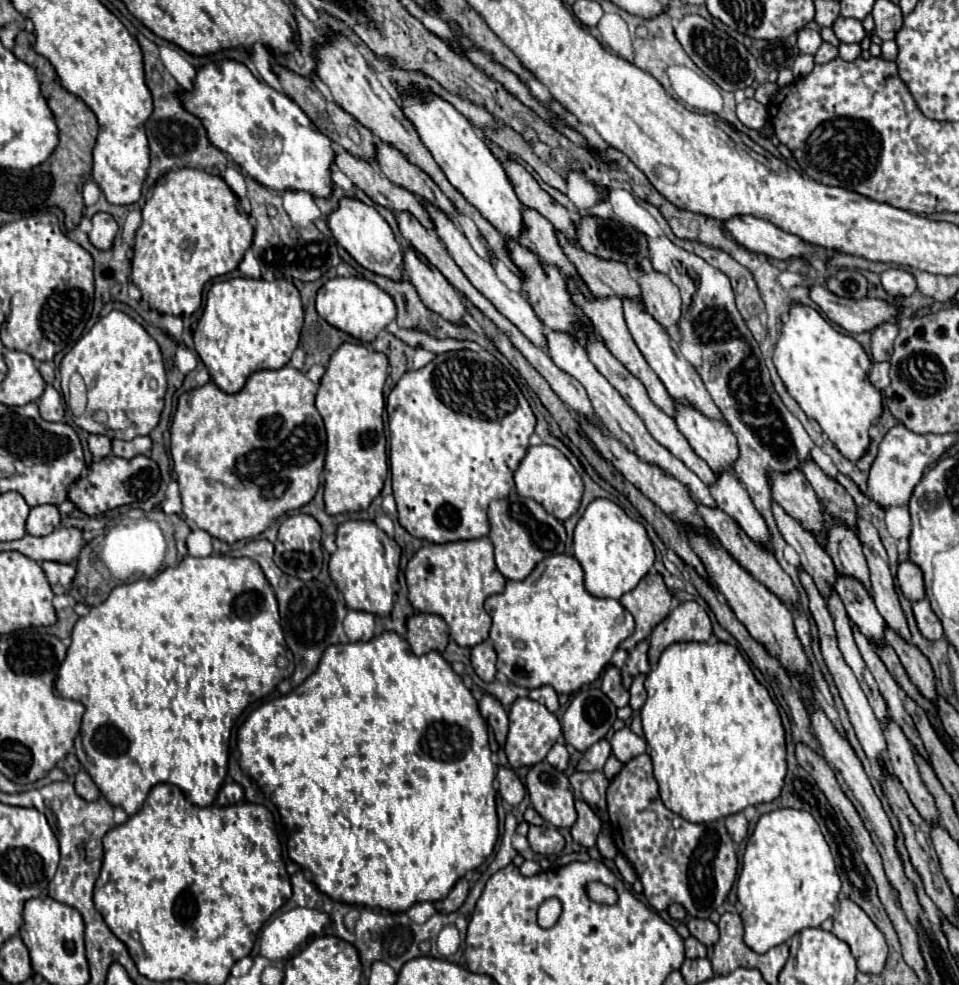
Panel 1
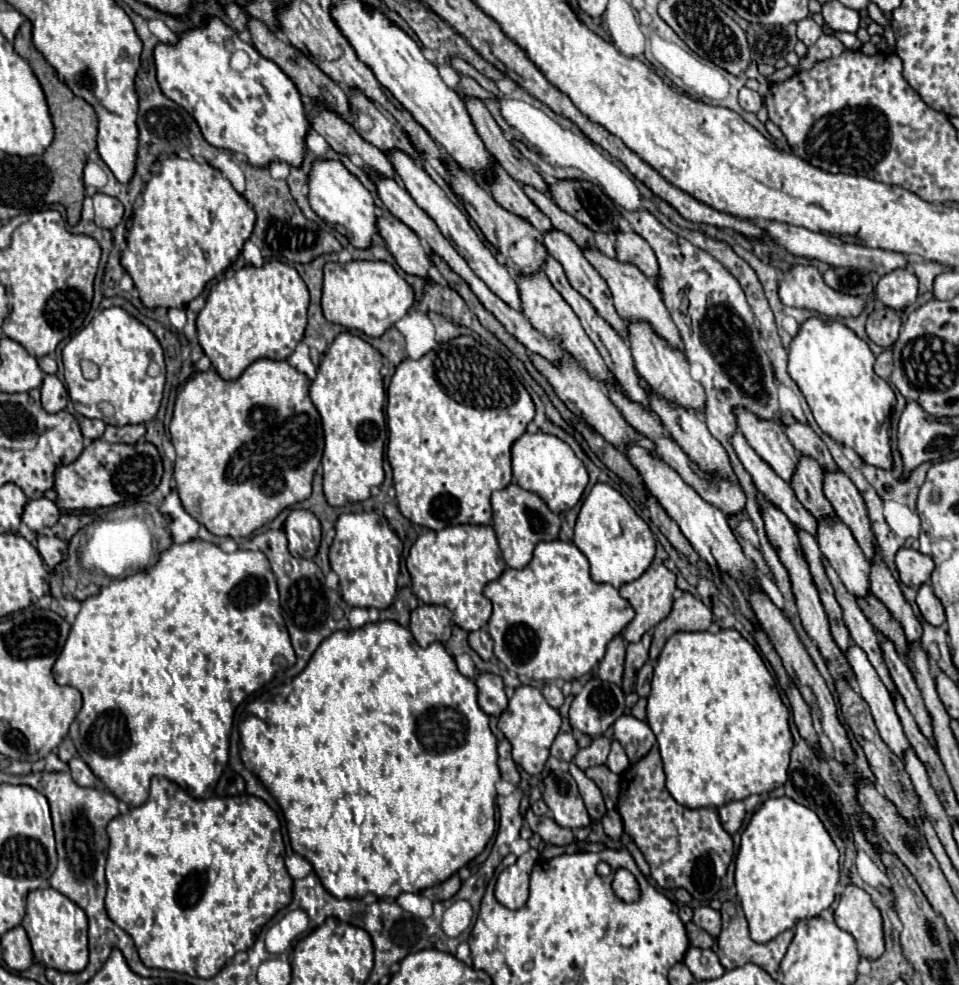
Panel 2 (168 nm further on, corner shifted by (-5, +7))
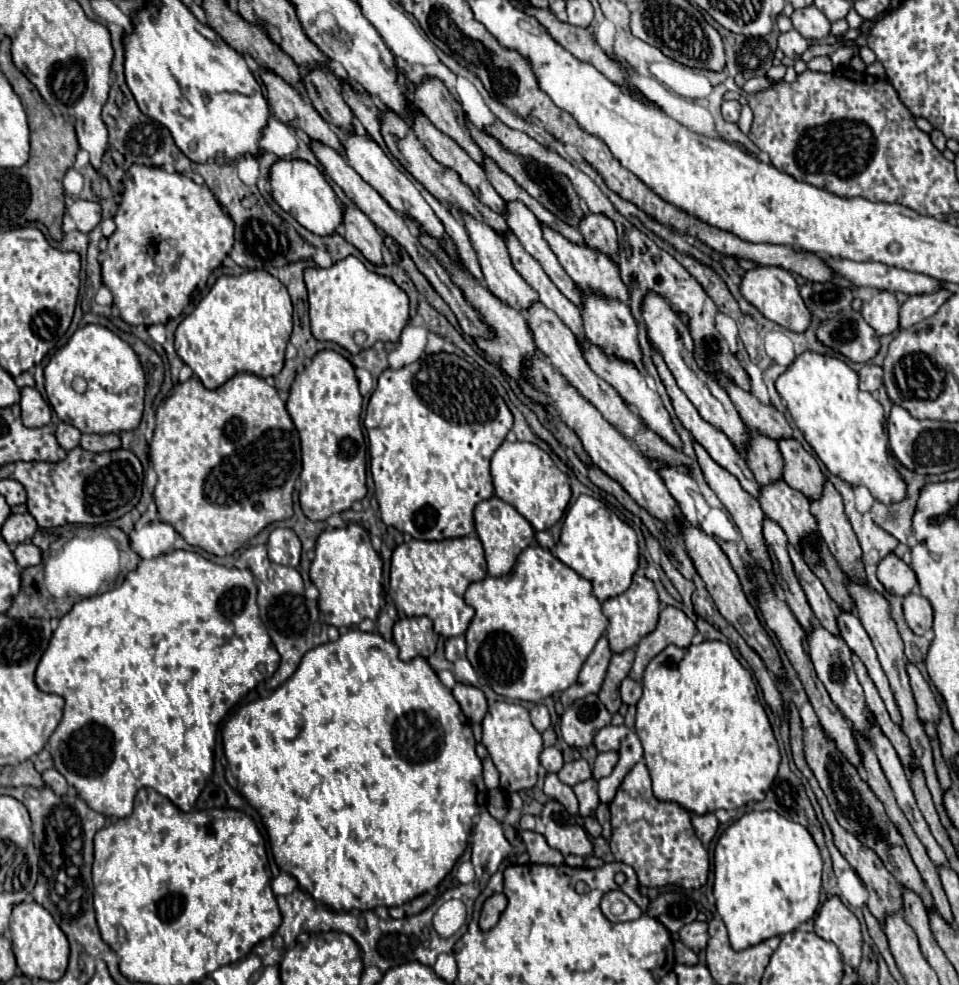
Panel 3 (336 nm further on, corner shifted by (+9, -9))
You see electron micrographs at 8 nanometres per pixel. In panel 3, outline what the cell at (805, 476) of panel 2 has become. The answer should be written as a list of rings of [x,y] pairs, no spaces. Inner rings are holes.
[[[752,428],[750,440],[754,440],[754,444],[750,444],[750,448],[746,448],[742,456],[754,478],[762,484],[782,478],[782,456],[776,440],[770,440],[768,436],[762,436],[758,430]]]

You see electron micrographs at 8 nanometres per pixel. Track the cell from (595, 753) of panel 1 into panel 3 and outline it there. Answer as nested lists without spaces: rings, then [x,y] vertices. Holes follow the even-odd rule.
[[[582,758],[564,764],[564,768],[558,772],[558,778],[560,778],[564,784],[568,784],[568,786],[576,786],[578,782],[588,780],[590,776],[592,776],[590,766],[588,766],[588,762],[582,760]]]

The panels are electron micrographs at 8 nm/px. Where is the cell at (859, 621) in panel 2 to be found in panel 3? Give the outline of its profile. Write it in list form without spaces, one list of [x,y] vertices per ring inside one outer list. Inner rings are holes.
[[[788,544],[788,554],[790,554],[790,560],[794,564],[794,572],[796,572],[796,578],[808,598],[808,604],[814,612],[814,616],[820,620],[820,624],[830,630],[832,634],[838,636],[838,626],[836,626],[836,608],[834,608],[834,602],[832,598],[826,594],[822,582],[814,576],[814,572],[810,570],[810,566],[804,562],[802,554],[792,546]]]

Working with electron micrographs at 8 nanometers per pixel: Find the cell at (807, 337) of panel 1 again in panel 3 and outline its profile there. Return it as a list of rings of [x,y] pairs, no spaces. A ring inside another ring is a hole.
[[[814,352],[798,356],[786,374],[776,380],[778,394],[822,464],[846,484],[866,486],[878,502],[890,506],[906,498],[906,482],[888,462],[884,410],[870,392],[860,392],[858,385],[858,374],[846,362]]]

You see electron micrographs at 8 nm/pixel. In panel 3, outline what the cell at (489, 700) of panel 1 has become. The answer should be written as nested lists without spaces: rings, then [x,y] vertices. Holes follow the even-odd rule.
[[[458,682],[452,688],[452,696],[458,700],[462,712],[470,722],[480,722],[486,714],[486,696],[480,688]]]

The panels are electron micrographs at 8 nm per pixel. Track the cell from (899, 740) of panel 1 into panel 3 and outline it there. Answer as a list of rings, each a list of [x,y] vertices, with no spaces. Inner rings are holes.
[[[814,618],[812,620],[812,630],[806,634],[808,638],[808,646],[810,646],[810,658],[812,658],[812,664],[816,668],[816,674],[818,678],[822,680],[824,688],[828,690],[832,702],[842,710],[842,714],[852,722],[852,726],[864,734],[866,738],[870,738],[870,728],[866,724],[866,700],[864,700],[864,694],[862,694],[862,686],[858,684],[856,680],[856,672],[852,668],[852,650],[848,648],[848,644],[840,638],[840,636],[834,636],[830,632],[826,632],[826,628],[822,628],[822,624]]]

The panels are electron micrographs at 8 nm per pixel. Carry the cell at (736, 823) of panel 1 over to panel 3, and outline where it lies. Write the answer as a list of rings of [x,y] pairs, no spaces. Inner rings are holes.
[[[690,814],[692,818],[692,824],[696,828],[696,836],[702,840],[704,846],[710,844],[710,840],[714,838],[716,830],[718,830],[718,820],[714,814],[704,814],[704,816],[698,816],[698,814]]]

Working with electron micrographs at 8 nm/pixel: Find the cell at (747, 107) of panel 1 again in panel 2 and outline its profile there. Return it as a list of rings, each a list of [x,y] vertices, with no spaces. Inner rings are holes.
[[[742,88],[740,90],[740,106],[746,110],[746,112],[758,112],[762,108],[762,96],[750,88]]]

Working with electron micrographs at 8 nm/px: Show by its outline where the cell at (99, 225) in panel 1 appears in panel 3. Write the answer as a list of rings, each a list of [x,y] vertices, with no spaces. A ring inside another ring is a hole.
[[[74,200],[68,206],[68,214],[70,218],[76,222],[80,232],[90,232],[94,226],[98,226],[100,218],[102,218],[102,210],[98,202],[90,202],[90,200]]]

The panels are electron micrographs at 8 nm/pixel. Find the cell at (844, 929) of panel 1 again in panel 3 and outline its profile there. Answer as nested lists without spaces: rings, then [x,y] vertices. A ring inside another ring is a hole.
[[[830,896],[816,920],[814,920],[814,932],[830,940],[838,946],[842,958],[846,964],[856,968],[862,960],[862,932],[860,932],[860,922],[858,918],[842,904],[838,896]]]

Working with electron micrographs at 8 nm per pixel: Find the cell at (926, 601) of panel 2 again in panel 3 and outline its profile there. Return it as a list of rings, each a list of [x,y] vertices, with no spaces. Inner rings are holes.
[[[910,592],[904,596],[904,618],[910,630],[918,636],[922,636],[926,630],[932,628],[932,606],[930,602],[918,594]]]

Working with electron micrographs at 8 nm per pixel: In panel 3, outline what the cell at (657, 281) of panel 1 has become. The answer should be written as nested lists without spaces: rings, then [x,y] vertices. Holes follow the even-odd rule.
[[[586,214],[578,230],[582,232],[588,246],[608,254],[614,262],[618,260],[618,240],[616,240],[616,228],[614,222],[608,216],[602,214]]]

